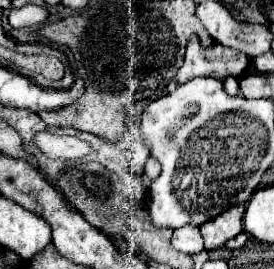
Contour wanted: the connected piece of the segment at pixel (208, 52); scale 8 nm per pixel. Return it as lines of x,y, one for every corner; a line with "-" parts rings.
192,35
186,45
184,65
176,73
174,87
198,75
210,75
216,79
226,79
228,75
240,77
248,67
250,67
250,59
244,53
236,53
234,49
228,49
224,45
214,45
210,49
204,49
198,37

